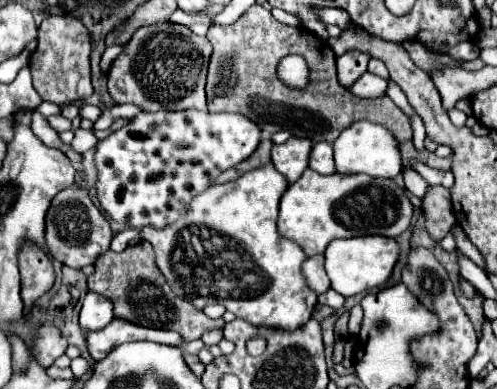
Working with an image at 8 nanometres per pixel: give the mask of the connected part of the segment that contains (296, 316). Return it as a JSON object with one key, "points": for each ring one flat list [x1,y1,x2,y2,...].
{"points":[[269,163,243,173,237,181,209,187,205,193,193,199,191,213,181,217,181,221,175,221,161,231,141,229,141,239,153,245,155,263,169,281,173,293,197,309,203,309,209,303,225,305,225,309,235,313,235,317,255,327,273,327,289,333,303,327,311,319,317,295,309,291,305,281,301,281,301,261,305,261,305,253,297,243,283,239,277,233,275,223,279,199,285,189,287,181]]}

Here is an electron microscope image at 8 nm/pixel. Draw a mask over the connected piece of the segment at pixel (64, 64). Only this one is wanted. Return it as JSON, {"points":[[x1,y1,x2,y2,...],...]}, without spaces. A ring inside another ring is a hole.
{"points":[[69,13,51,15,43,19,37,33,37,49,29,59,29,67,33,73,33,87,37,89,41,99,57,105,67,105,91,97,93,85,91,85,89,53,91,53,91,35,81,19]]}

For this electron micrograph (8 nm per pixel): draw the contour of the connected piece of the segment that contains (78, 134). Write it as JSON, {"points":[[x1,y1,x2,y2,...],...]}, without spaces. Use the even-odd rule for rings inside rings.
{"points":[[77,129,77,131,75,131,75,137,73,137,73,141,71,141,71,147,73,147,77,153,85,153,85,151,93,149,95,143,97,143,97,137,95,137,91,131]]}

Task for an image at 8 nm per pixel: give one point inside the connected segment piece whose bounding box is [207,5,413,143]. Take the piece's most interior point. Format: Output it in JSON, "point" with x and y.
{"point":[256,42]}

